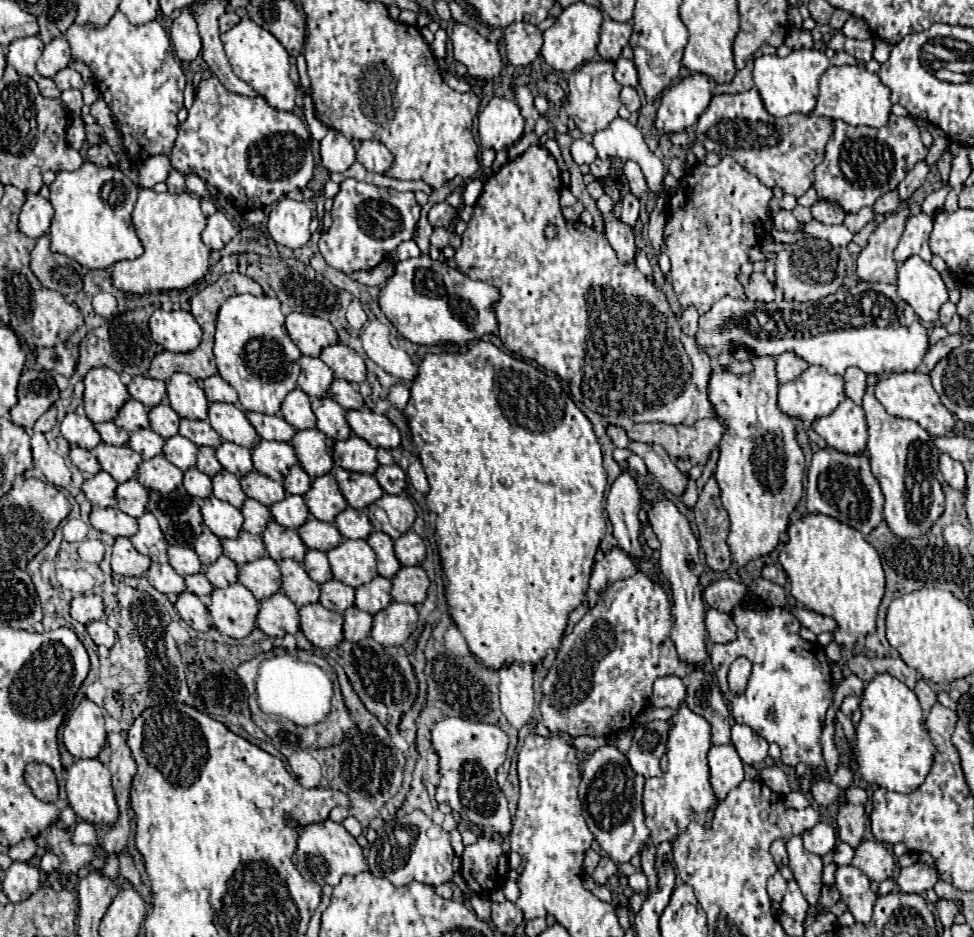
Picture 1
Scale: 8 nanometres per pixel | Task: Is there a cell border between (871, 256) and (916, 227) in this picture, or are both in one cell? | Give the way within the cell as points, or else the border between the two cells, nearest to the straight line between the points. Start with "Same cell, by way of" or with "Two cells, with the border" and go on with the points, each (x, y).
Two cells, with the border (898, 265), (894, 259), (894, 251), (905, 231), (906, 221), (910, 218)

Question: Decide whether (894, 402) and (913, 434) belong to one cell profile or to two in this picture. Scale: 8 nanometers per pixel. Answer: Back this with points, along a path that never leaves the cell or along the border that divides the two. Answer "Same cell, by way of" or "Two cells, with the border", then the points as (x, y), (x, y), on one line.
Two cells, with the border (890, 373), (890, 376), (881, 380), (875, 388), (877, 400), (881, 402), (891, 416), (914, 420), (933, 437)

